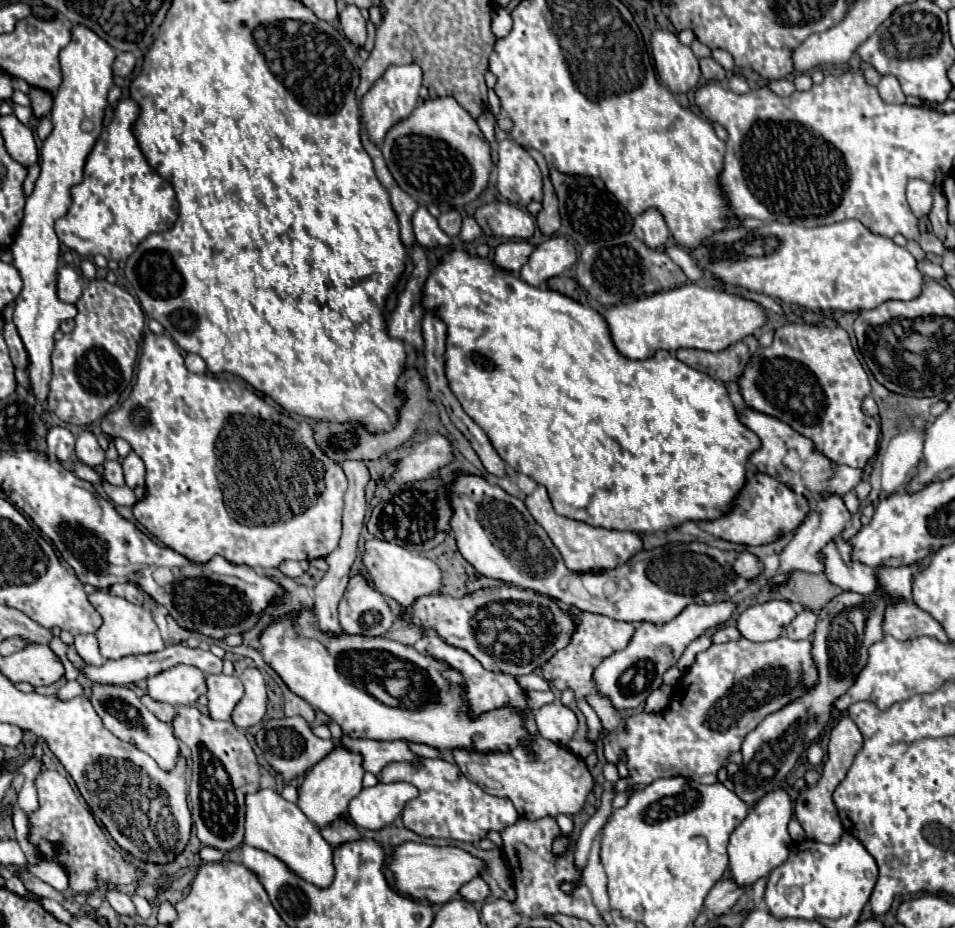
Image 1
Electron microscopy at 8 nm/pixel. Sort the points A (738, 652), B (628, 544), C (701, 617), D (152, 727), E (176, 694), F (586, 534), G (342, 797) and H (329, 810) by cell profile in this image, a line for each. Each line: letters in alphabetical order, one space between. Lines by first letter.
A
B F
C
D
E
G H

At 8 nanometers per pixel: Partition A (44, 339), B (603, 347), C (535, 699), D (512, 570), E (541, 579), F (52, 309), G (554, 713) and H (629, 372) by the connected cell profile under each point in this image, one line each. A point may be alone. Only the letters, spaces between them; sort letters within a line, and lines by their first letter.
A F
B H
C
D E
G

